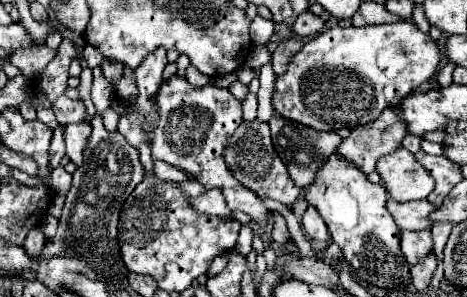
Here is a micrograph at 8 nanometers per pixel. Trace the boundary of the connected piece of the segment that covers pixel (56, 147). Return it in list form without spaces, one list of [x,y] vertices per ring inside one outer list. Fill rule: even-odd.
[[[57,125],[55,131],[53,131],[53,141],[51,141],[51,159],[49,159],[51,169],[55,169],[61,163],[61,159],[65,155],[63,147],[65,147],[65,141],[63,141],[63,125]]]

